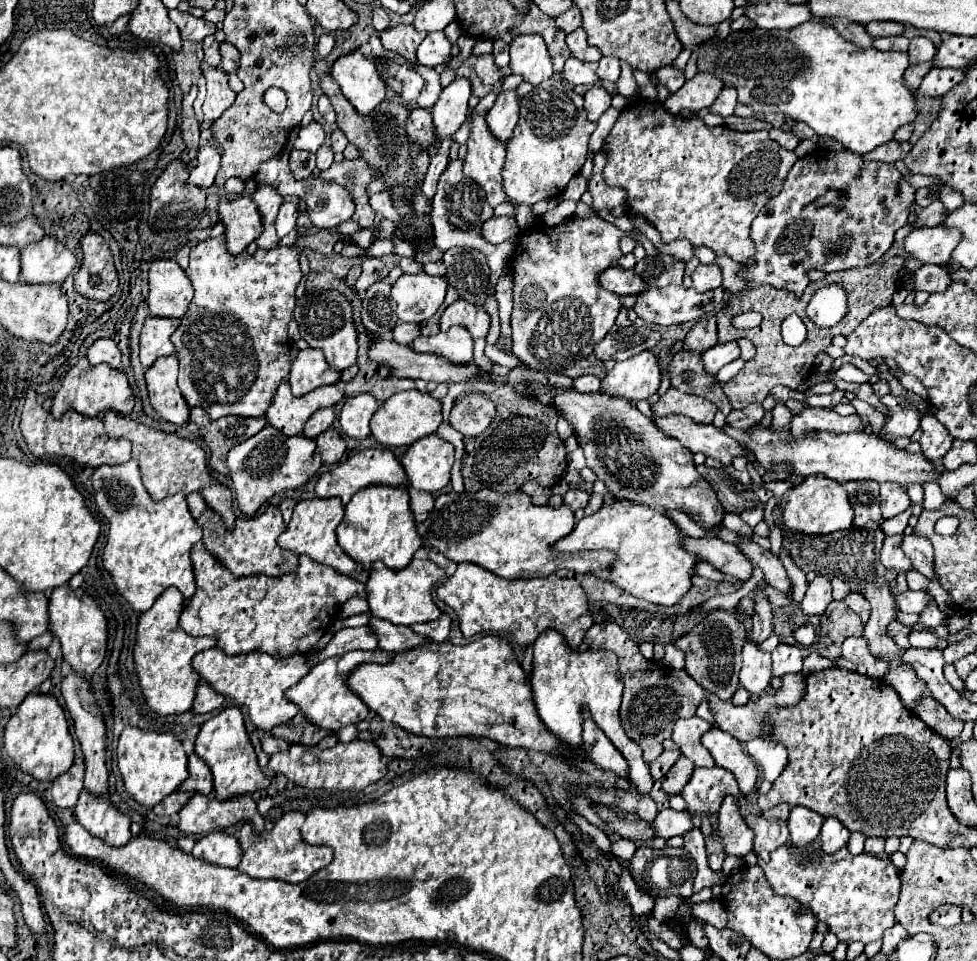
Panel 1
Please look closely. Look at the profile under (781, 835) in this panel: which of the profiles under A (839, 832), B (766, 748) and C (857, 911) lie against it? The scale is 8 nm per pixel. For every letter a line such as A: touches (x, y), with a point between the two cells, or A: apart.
A: apart
B: apart
C: touches (772, 853)

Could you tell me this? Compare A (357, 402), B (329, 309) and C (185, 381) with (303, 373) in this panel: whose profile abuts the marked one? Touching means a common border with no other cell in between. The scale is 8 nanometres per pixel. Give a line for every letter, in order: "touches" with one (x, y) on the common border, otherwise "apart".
A: apart
B: touches (325, 357)
C: touches (289, 371)

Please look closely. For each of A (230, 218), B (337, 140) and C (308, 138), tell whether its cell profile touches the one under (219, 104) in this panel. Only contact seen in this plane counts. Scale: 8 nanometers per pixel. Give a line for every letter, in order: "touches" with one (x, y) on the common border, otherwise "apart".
A: apart
B: apart
C: apart

